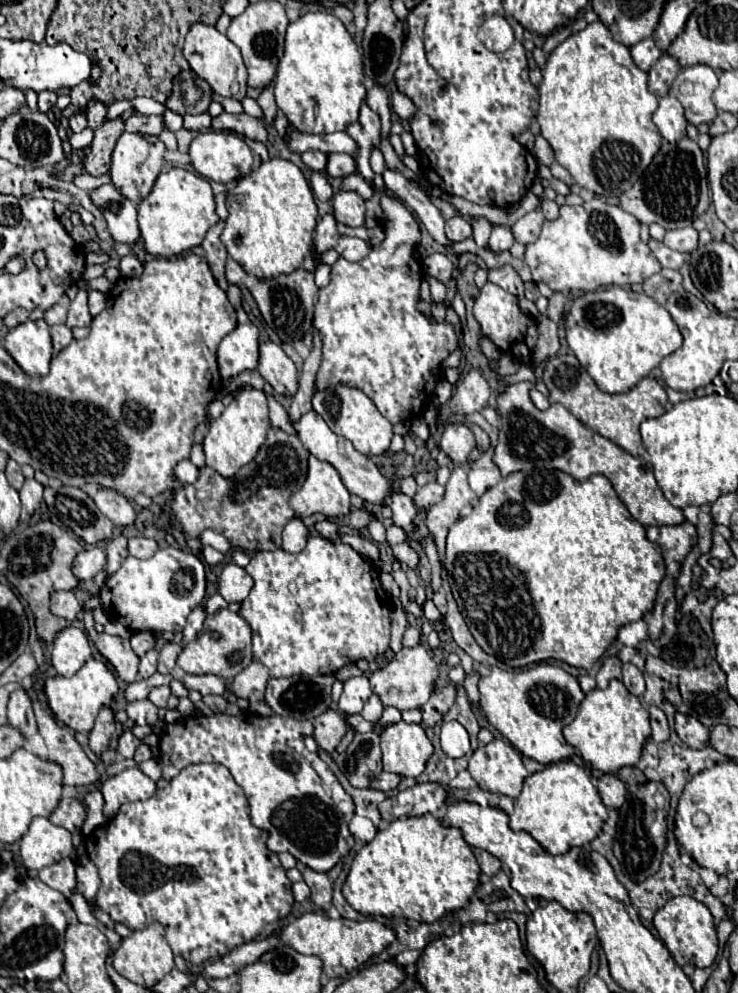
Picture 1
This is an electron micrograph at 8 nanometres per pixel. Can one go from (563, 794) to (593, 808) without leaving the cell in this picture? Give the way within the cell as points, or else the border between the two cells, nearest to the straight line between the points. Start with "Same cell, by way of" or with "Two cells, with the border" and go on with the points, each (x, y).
Same cell, by way of (579, 799)

